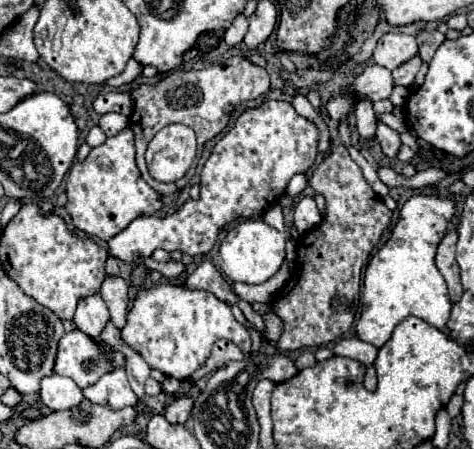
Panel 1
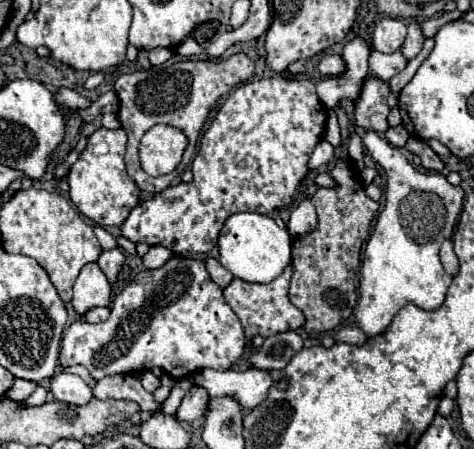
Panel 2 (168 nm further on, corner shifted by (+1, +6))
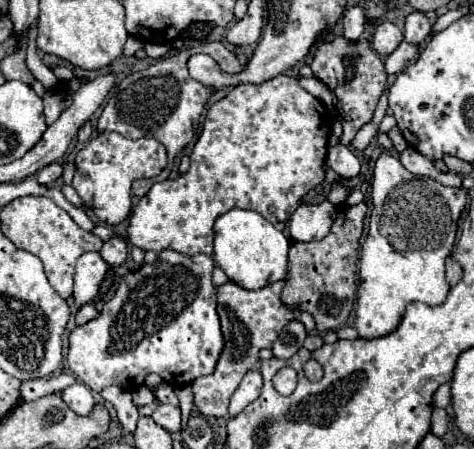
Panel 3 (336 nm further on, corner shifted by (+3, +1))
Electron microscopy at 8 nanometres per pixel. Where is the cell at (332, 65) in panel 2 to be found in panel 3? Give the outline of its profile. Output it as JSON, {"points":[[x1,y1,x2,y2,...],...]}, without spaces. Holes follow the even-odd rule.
{"points":[[336,37,330,43,322,41,318,45,310,67,314,71,314,77,320,79,328,89,332,89,336,93,338,103,342,107,342,117,348,121,344,125,344,133,340,137,340,143,350,145,350,141,354,139,358,129,372,121,378,99,380,99,382,91,386,89,388,75,384,71,384,63,382,63,380,55,370,49,366,39,360,39,358,43,346,43,346,39]]}

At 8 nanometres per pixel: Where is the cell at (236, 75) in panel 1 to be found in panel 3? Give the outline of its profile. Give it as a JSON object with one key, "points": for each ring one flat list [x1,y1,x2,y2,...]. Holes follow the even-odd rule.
{"points":[[203,42,194,47,194,49,182,49,180,53,172,55,172,57,162,57,158,59,152,67,138,71,138,73,130,73,128,77,124,77,110,93,110,99,98,119,98,131,116,131,122,137,128,139,140,139,140,137,154,137,158,139,162,145,166,145,168,149,168,161,170,165,166,167,166,171,154,179,138,179,132,183,132,195,136,197,144,197,150,187,158,181,168,179,174,159,182,153,182,149,192,141,192,137,198,131,198,123,200,123,200,115,202,109,206,107,206,103,210,101,210,97,214,95,214,89,208,85,198,83,196,79,190,77,188,73,188,59,194,53,206,53,210,55,224,73,240,73,244,67,240,65,240,61,236,59,236,55,232,51,228,51,222,43]]}

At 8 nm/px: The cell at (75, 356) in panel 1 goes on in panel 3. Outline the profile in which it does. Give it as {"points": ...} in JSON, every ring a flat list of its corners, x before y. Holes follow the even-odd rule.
{"points":[[162,251,156,263,146,263,138,271,128,273,116,295,104,305,98,319,76,327,68,337,68,367,70,371,94,391,108,385,118,385,126,391,138,389,150,373,158,373,166,383,182,387,202,375,212,375,224,349,220,319,216,313,216,289,212,285,214,259,208,255,182,255,176,251]]}

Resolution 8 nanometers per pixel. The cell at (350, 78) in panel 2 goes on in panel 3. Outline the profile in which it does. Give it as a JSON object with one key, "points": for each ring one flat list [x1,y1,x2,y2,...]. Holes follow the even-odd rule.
{"points":[[348,7,344,11,342,17,342,25,344,25,344,37,348,41,358,41,364,33,364,23,366,23,366,15,362,11,362,7]]}

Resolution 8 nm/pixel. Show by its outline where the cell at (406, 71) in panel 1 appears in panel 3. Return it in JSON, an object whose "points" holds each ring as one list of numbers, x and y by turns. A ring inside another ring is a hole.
{"points":[[410,13,406,17,406,27,404,27,404,39,412,45,420,45,424,43,424,39,430,35,430,21,426,19,424,13]]}

